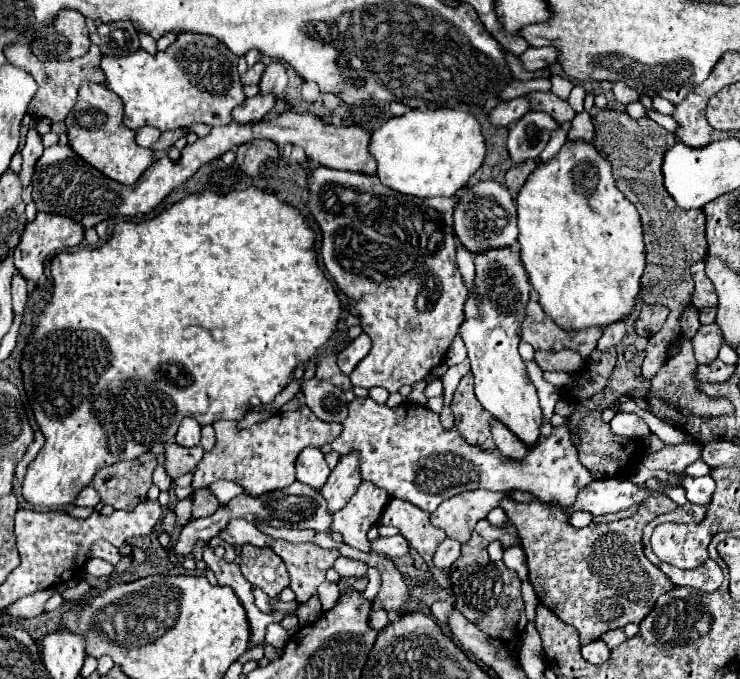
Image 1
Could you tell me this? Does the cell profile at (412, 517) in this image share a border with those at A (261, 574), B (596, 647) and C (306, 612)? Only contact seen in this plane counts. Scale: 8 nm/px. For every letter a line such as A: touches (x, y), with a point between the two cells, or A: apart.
A: apart
B: apart
C: apart

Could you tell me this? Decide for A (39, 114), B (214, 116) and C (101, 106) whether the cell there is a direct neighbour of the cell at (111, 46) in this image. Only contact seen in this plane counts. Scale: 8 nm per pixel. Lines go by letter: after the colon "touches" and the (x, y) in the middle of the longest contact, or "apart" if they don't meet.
A: touches (99, 48)
B: touches (122, 56)
C: apart

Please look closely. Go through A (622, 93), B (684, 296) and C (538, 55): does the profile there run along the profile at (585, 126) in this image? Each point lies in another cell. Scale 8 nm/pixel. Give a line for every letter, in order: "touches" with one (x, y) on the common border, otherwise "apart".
A: apart
B: touches (594, 129)
C: apart

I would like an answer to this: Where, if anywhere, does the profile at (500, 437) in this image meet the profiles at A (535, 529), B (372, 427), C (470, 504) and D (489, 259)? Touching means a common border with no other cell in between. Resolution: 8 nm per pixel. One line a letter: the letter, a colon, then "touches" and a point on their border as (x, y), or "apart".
A: apart
B: touches (513, 458)
C: apart
D: touches (513, 432)

